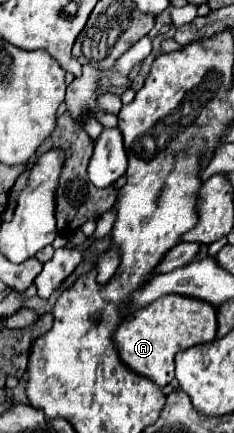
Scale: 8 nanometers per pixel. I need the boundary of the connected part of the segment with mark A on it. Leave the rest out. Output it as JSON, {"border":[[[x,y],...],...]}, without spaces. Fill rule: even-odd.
{"border":[[[166,294],[158,300],[154,300],[152,304],[128,314],[122,320],[122,324],[118,326],[118,330],[114,334],[114,342],[116,342],[116,348],[120,350],[122,362],[126,362],[130,370],[138,370],[138,374],[144,374],[146,378],[150,378],[158,386],[166,386],[174,378],[174,356],[184,348],[190,348],[190,346],[196,346],[202,342],[212,342],[216,338],[216,330],[218,330],[216,306],[212,306],[204,300],[192,298],[192,296]]]}

